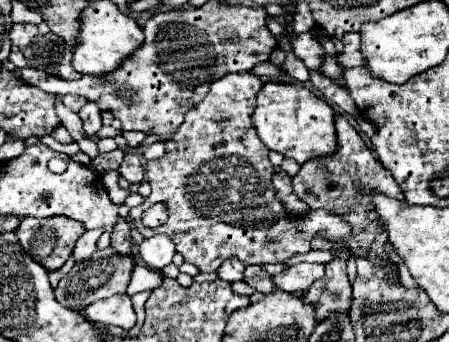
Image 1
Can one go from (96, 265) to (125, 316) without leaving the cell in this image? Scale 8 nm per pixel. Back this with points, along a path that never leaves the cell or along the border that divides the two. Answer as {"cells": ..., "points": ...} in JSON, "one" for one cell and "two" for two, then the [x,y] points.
{"cells":"two","points":[[84,312],[86,308],[89,308],[89,305],[92,305],[93,303],[100,301],[101,299],[108,299],[110,296],[113,295],[126,294]]}

